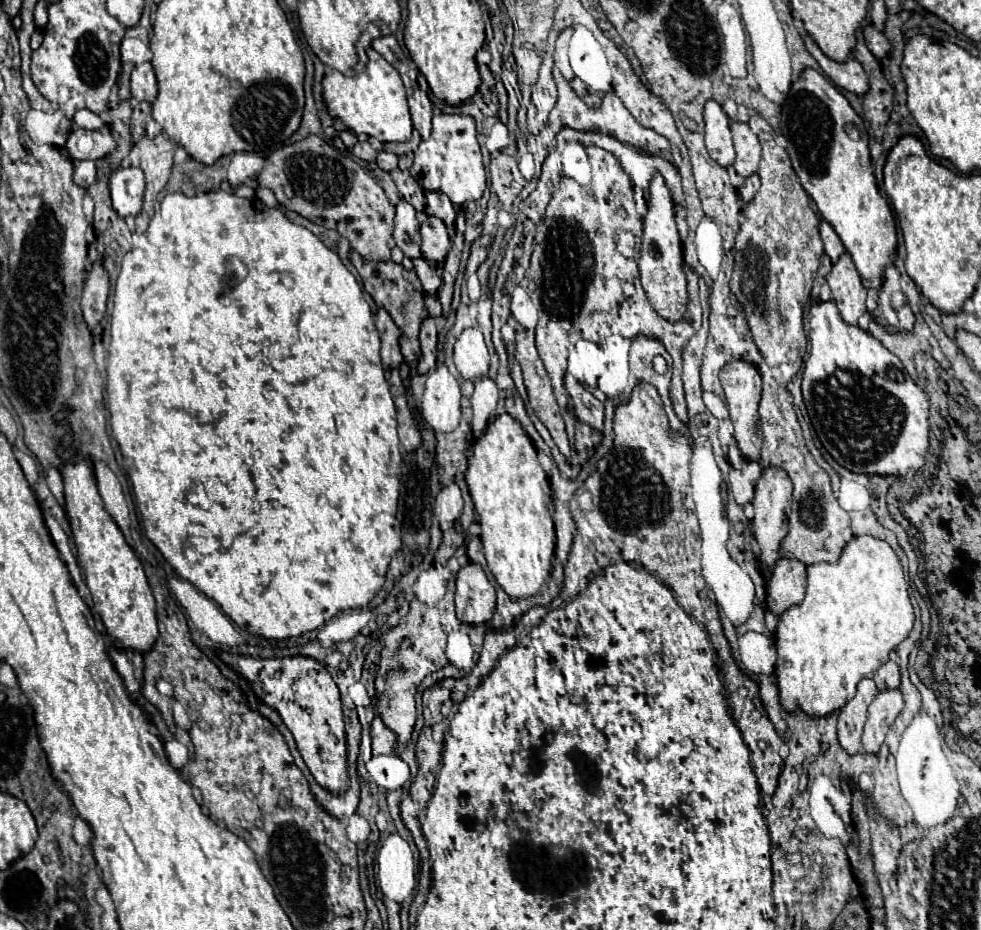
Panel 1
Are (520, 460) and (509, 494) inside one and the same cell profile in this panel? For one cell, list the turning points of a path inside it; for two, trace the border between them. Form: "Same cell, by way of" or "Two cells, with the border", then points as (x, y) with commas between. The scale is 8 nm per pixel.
Same cell, by way of (507, 472)

